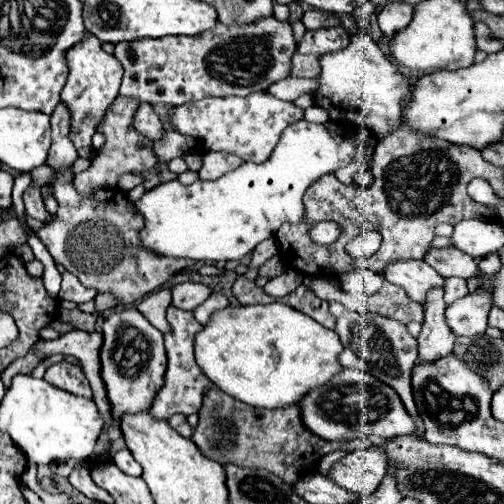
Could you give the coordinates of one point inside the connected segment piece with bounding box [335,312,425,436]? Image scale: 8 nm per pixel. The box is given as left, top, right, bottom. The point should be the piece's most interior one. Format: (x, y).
(373, 343)

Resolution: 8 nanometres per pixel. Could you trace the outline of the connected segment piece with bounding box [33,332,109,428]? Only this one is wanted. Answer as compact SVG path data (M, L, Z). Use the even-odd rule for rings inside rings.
M69 332L57 340L39 340L33 348L35 356L43 362L53 354L73 356L81 362L83 372L93 388L93 400L101 408L101 416L105 416L105 428L109 426L109 402L105 400L105 386L101 384L101 362L99 362L101 334L99 332Z

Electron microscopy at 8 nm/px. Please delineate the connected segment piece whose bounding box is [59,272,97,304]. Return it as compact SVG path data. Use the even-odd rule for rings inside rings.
M65 272L63 274L63 284L61 284L61 292L59 292L59 298L61 300L71 300L71 302L77 302L77 304L83 304L83 302L89 302L97 296L97 290L95 288L85 288L77 276L73 276L71 272Z

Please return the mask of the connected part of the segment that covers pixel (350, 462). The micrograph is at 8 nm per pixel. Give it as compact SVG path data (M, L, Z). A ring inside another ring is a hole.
M373 444L365 450L349 452L345 460L341 460L337 468L333 468L329 478L333 478L335 484L347 490L369 496L379 488L385 476L385 468L387 468L385 450L381 444Z

